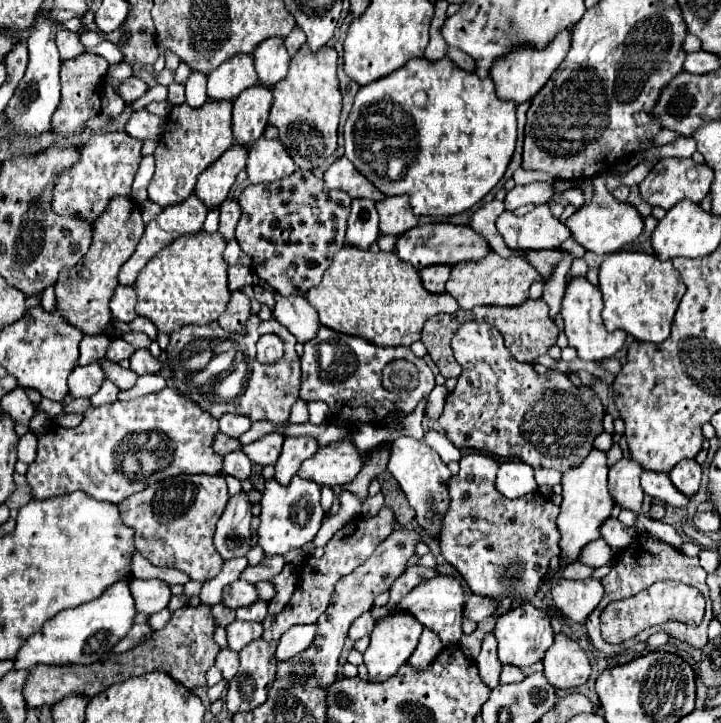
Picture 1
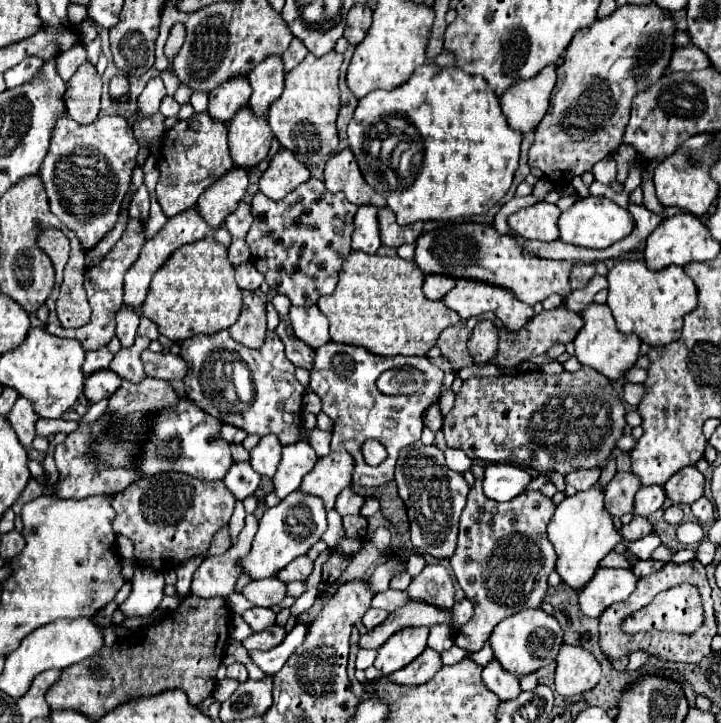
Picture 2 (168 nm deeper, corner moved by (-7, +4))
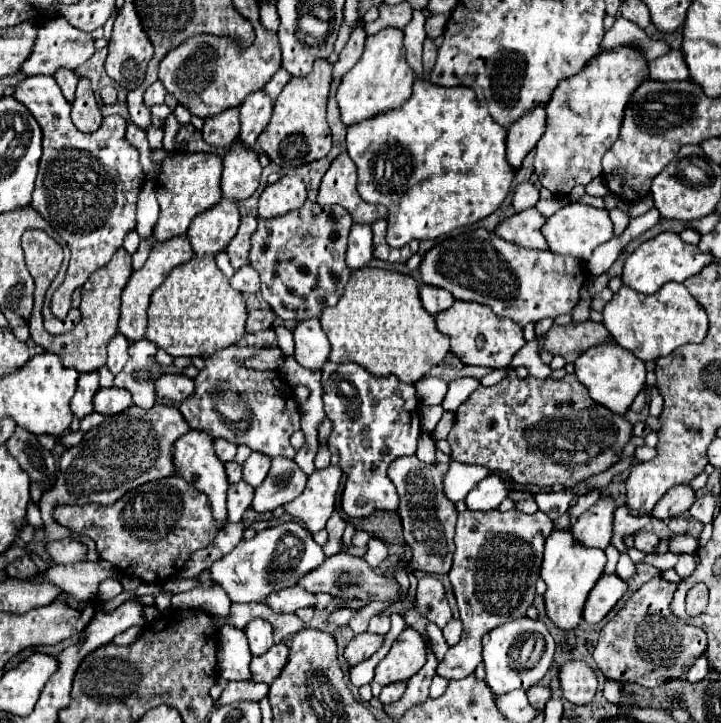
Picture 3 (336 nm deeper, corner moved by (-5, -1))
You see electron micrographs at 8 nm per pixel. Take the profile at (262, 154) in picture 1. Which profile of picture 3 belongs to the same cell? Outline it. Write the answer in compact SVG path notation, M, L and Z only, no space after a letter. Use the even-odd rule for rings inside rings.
M282 175L274 185L268 185L258 199L260 217L284 215L292 209L302 207L306 201L306 185L296 175Z

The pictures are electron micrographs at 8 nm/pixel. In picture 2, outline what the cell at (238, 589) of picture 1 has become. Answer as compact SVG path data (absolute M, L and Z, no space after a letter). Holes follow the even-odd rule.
M264 578L264 580L256 580L250 582L244 592L246 600L250 600L254 606L264 606L264 608L272 608L278 606L284 596L286 596L286 584L280 582L278 578Z

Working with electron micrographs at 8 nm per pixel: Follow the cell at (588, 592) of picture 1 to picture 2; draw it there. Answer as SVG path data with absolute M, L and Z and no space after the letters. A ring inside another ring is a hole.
M600 568L584 590L578 592L580 610L588 618L598 618L608 606L622 602L636 588L638 578L632 570Z

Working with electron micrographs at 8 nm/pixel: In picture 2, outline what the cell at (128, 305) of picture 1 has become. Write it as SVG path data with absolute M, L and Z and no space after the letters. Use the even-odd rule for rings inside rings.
M124 308L116 314L116 336L120 340L122 348L130 348L136 338L136 328L140 322L140 314L132 312L130 308Z

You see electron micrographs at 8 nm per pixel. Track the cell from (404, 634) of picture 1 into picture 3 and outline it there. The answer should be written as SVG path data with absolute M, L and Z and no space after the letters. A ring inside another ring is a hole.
M404 629L392 643L388 655L378 663L374 681L390 685L396 681L408 681L426 663L426 641L414 629Z

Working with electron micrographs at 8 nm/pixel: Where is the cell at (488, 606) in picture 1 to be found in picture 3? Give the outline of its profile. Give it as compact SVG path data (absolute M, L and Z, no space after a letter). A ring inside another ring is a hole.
M450 619L448 625L444 627L444 637L446 637L450 647L460 641L460 633L462 633L462 621L460 619Z

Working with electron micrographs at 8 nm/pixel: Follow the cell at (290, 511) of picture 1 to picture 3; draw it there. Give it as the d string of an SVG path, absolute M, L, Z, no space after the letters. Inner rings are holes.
M290 519L280 523L278 527L258 531L256 537L248 541L240 541L234 547L234 551L214 561L210 571L212 571L212 579L220 583L220 587L228 593L232 601L258 603L264 601L266 595L272 591L280 591L284 587L296 585L296 581L302 575L316 569L322 561L324 561L322 547L312 539L312 533L304 525Z

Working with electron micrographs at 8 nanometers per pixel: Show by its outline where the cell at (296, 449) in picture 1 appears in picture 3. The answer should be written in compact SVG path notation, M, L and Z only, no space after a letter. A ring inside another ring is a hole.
M274 457L268 477L256 489L252 507L260 513L274 511L276 507L282 507L288 501L296 499L304 491L306 481L308 477L302 473L302 469L298 469L294 459Z

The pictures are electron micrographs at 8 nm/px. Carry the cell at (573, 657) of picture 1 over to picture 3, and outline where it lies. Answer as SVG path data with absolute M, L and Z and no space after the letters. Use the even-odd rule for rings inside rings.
M572 659L560 667L560 689L562 697L568 703L586 705L594 699L594 693L598 689L598 677L590 665Z

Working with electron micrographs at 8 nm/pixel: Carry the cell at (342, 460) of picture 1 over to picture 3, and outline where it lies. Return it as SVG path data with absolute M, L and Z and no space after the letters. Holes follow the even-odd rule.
M330 465L326 469L316 469L308 477L308 485L294 501L284 509L294 519L300 519L312 533L326 527L332 511L336 509L336 493L340 487L342 469Z

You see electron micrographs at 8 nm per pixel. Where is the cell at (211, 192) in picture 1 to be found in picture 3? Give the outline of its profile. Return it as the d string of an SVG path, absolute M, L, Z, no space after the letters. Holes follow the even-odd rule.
M220 199L218 205L202 211L198 219L190 223L188 237L194 253L200 255L216 255L226 249L234 233L240 225L240 213L236 201Z

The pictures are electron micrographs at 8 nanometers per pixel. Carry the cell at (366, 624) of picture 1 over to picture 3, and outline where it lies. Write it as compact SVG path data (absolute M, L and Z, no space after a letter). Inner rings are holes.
M374 615L370 619L370 625L368 625L368 631L370 633L388 633L390 629L390 617L388 615Z

